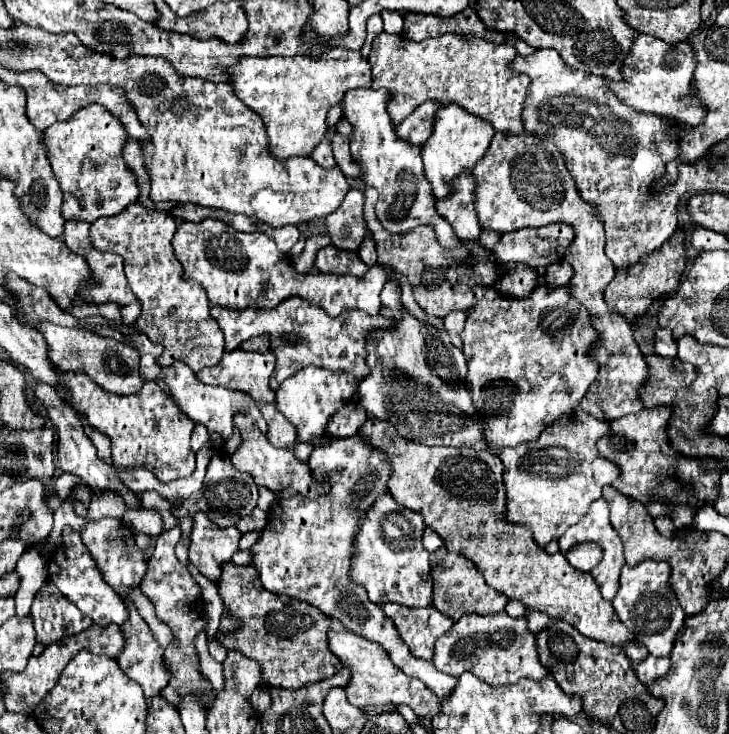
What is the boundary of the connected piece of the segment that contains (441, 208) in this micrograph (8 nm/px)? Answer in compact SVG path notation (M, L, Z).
M471 173L461 175L459 179L455 179L453 193L435 205L437 213L451 223L453 231L463 243L477 241L477 237L481 235L477 211L473 205L473 191L475 191L473 175Z

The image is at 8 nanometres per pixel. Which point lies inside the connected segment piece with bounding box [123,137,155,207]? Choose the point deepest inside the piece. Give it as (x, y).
(131, 153)

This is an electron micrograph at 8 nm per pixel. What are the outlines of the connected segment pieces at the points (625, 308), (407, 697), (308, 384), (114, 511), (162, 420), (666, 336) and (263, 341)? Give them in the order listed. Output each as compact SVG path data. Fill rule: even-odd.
M675 231L667 243L659 251L653 251L651 255L645 255L637 265L629 269L619 269L615 279L609 283L605 291L605 301L611 309L617 309L621 315L625 315L629 321L643 315L647 311L647 305L651 299L661 297L665 293L673 293L679 287L679 275L685 269L685 239L681 231Z
M331 619L331 627L327 631L327 641L329 641L329 649L335 657L339 657L339 661L343 663L343 667L349 669L351 679L349 685L345 687L347 699L351 705L355 707L369 707L369 705L387 705L387 703L405 703L409 705L415 715L419 717L433 717L435 711L439 713L441 703L437 701L437 697L415 677L405 675L403 671L399 671L389 655L385 653L385 649L373 641L367 641L351 631L347 631L343 627L343 623L339 623L339 619Z
M303 367L303 371L297 371L295 377L285 379L279 385L279 389L275 391L275 403L279 411L287 417L287 421L295 423L295 429L299 431L299 441L319 447L323 443L333 441L333 437L327 435L327 423L339 409L343 409L347 403L355 399L357 385L359 381L355 379L355 375L335 373L323 367Z
M107 491L107 495L91 495L91 503L89 503L89 519L101 519L101 517L117 517L121 519L125 513L123 507L123 499L119 499L119 495L111 495L111 491Z
M61 373L61 385L71 397L69 403L77 413L83 413L95 429L111 437L115 467L147 467L163 483L179 477L189 477L195 471L195 453L189 445L193 421L153 381L147 381L135 395L115 395L103 391L87 375Z
M657 329L655 331L655 353L661 357L675 357L677 355L677 343L671 337L671 331Z
M261 335L261 337L255 337L255 339L247 339L241 349L245 351L255 351L255 353L267 353L269 351L269 339L267 335Z

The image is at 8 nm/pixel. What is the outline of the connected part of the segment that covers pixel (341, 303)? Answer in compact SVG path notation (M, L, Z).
M203 219L203 223L179 223L173 237L173 247L179 263L183 265L183 279L195 277L205 289L213 305L229 309L273 309L289 297L301 297L303 301L321 307L331 317L339 317L343 311L365 311L377 315L381 311L381 289L387 283L383 267L373 265L363 277L351 275L327 275L327 273L297 273L291 267L291 259L281 255L275 241L265 233L239 233L219 219Z

